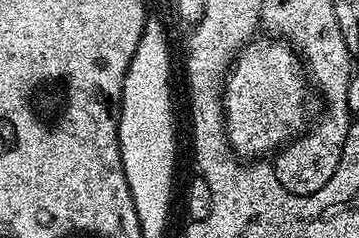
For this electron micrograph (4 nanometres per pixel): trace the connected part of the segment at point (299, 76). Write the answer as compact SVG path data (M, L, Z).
M253 39L246 44L245 48L237 55L237 60L233 62L224 82L223 82L223 104L225 107L225 134L229 137L229 148L236 156L242 159L261 159L264 153L272 154L281 149L286 143L298 138L310 124L309 117L309 91L311 92L311 82L302 66L301 58L293 51L292 45L280 39L268 39L269 41L257 41Z

